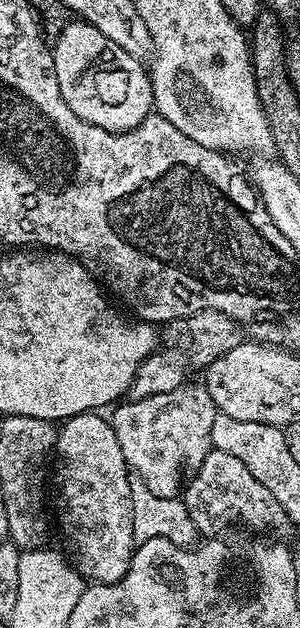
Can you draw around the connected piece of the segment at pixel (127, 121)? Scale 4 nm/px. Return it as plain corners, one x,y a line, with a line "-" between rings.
80,19
70,20
70,25
57,37
57,45
52,46
55,75
59,79
59,91
63,91
63,99
67,107
79,115
87,123
95,127
103,127
103,131
112,133
126,133
129,129
139,127
143,119
148,117
153,109
153,83
138,58
127,55
119,43
111,43
103,31
95,31
86,21

